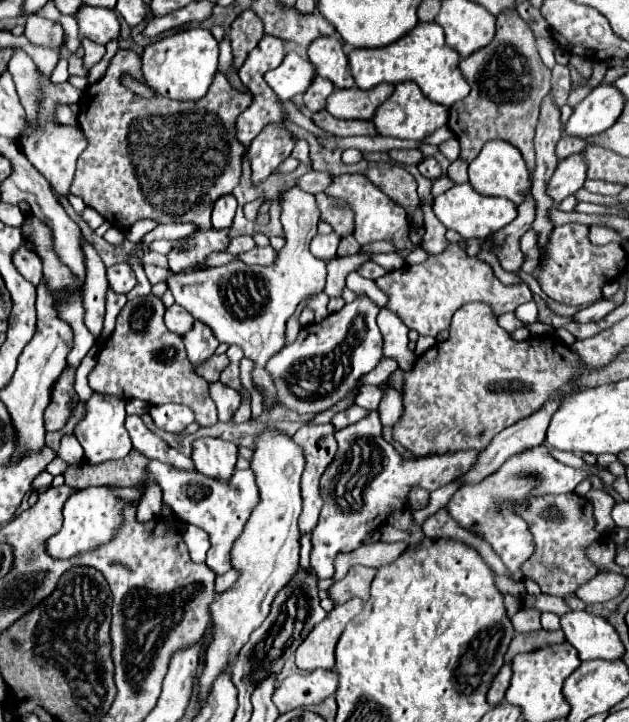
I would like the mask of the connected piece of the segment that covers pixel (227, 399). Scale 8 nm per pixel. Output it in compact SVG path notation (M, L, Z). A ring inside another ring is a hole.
M220 381L209 384L210 396L218 411L218 420L229 422L233 412L240 406L241 397L234 389L223 385Z

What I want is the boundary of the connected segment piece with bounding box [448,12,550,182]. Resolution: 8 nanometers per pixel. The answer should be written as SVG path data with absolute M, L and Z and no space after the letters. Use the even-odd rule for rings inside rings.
M506 12L496 20L496 36L490 46L478 50L470 58L460 60L460 72L470 84L472 92L462 102L450 108L448 128L460 142L460 160L472 162L482 146L492 140L504 140L516 146L534 180L534 128L538 122L540 102L550 92L550 68L538 56L534 34L516 12Z

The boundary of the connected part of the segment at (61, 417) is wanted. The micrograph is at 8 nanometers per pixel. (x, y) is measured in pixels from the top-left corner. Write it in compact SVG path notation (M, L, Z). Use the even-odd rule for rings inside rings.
M64 370L58 384L54 384L54 394L50 406L44 412L46 432L58 432L66 426L72 410L78 406L78 396L74 392L74 370Z

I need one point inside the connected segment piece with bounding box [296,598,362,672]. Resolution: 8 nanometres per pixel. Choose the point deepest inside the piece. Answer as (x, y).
(317, 651)

